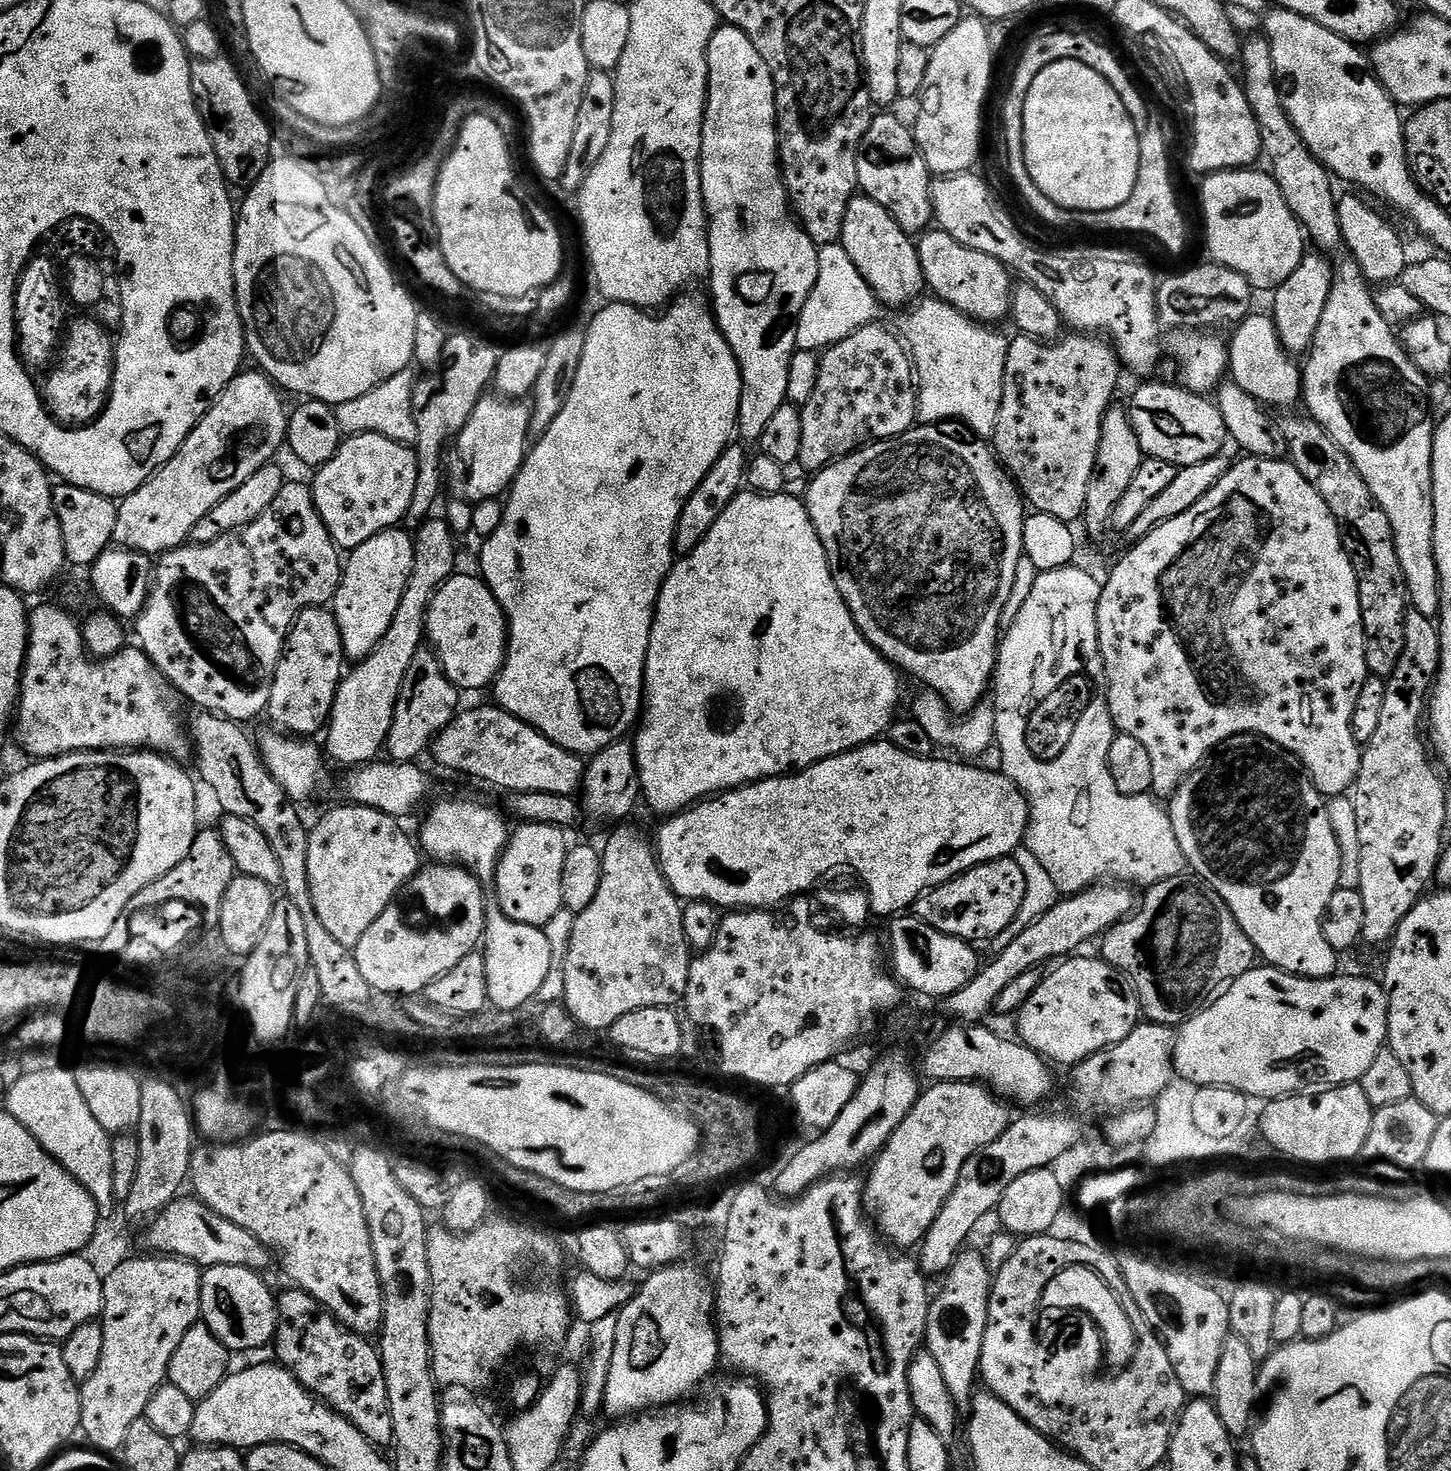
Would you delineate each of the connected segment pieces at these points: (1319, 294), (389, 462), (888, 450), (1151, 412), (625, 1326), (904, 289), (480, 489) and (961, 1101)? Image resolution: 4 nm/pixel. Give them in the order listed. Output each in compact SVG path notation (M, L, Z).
M1306 254L1298 270L1294 270L1294 274L1290 274L1290 278L1286 278L1286 282L1282 282L1282 286L1278 286L1271 297L1273 300L1270 315L1278 330L1278 338L1285 350L1293 354L1307 353L1312 347L1318 334L1318 322L1322 322L1322 310L1326 310L1326 298L1330 298L1333 261L1327 255L1315 255Z
M358 432L349 435L347 439L341 443L340 448L334 454L334 458L330 458L330 462L326 462L322 467L315 469L313 476L316 477L314 477L313 480L310 480L310 487L312 489L312 497L314 498L314 506L318 510L318 514L322 518L322 522L326 526L326 530L330 534L330 538L335 542L337 548L341 550L351 550L358 546L362 546L362 542L366 542L370 538L374 538L374 534L385 532L388 528L397 527L397 525L407 517L410 498L414 498L414 486L418 482L418 462L416 461L415 451L413 451L409 445L394 442L382 434Z
M959 422L921 423L919 426L913 426L909 432L895 436L893 440L877 440L876 443L815 473L809 480L812 481L808 484L806 503L810 522L814 522L814 530L818 530L818 538L826 550L834 582L866 642L870 642L870 646L881 652L888 659L888 663L901 673L909 672L914 679L925 684L925 689L937 692L953 713L971 712L973 707L985 699L984 691L987 688L989 691L996 675L996 661L1002 639L1002 610L1011 587L1014 586L1018 562L1024 555L1026 504L1016 481L1005 472L989 441L977 436L968 425Z
M1144 382L1140 389L1132 396L1132 401L1126 404L1128 410L1128 417L1130 422L1134 426L1134 434L1138 434L1138 442L1142 446L1145 457L1161 460L1162 462L1170 462L1176 465L1177 469L1185 468L1186 466L1194 466L1194 462L1206 462L1206 458L1214 458L1215 456L1221 455L1225 451L1224 443L1227 445L1229 443L1230 437L1228 431L1226 430L1226 422L1222 422L1222 414L1220 409L1216 407L1215 403L1207 395L1198 392L1189 392L1187 388L1183 386L1177 386L1175 388L1172 384L1148 384L1152 382Z
M681 1262L666 1268L657 1268L651 1273L652 1276L641 1288L635 1289L632 1300L625 1308L620 1309L617 1320L617 1341L614 1344L613 1365L610 1368L609 1382L606 1384L604 1409L605 1413L612 1418L631 1418L637 1414L643 1414L649 1410L663 1410L677 1402L684 1402L687 1396L692 1396L700 1388L700 1383L716 1368L716 1363L721 1363L720 1333L716 1330L714 1313L716 1310L716 1288L692 1265L692 1262Z
M863 194L853 196L838 242L850 254L850 262L858 266L858 274L862 274L881 305L903 309L915 305L925 295L924 271L913 237L894 222L886 206L878 206L878 202Z
M486 394L474 406L474 414L470 414L470 422L466 422L466 426L460 432L459 436L454 441L454 452L456 448L456 476L460 479L460 484L464 487L462 492L463 499L472 501L473 505L478 505L483 500L494 500L503 497L505 493L511 489L512 483L516 480L516 475L520 473L520 467L524 464L524 457L530 451L530 433L532 432L532 410L531 407L523 399L520 398L505 398L499 394Z
M949 1080L936 1082L928 1087L921 1091L919 1100L910 1110L910 1114L906 1114L902 1126L894 1130L888 1144L876 1157L871 1165L872 1173L864 1184L864 1202L879 1235L889 1245L900 1250L915 1249L923 1241L930 1226L934 1226L934 1218L938 1218L946 1198L950 1198L962 1174L962 1166L966 1166L966 1162L978 1150L1000 1137L1010 1123L1009 1105L1002 1102L1001 1097L991 1088L979 1082Z

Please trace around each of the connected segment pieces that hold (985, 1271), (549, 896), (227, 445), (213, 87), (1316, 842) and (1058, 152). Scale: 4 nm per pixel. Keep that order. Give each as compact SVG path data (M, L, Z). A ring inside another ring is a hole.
M966 1248L957 1256L946 1274L947 1282L942 1292L933 1297L928 1307L926 1348L941 1367L947 1389L960 1412L971 1409L972 1398L978 1386L981 1346L989 1318L989 1294L993 1279L985 1253Z
M521 823L511 833L504 855L496 863L494 885L499 911L514 922L543 928L564 907L562 898L562 866L566 866L566 854L570 847L565 829L549 824Z
M259 370L241 371L226 386L212 409L198 422L196 429L182 442L182 446L157 472L151 476L138 490L119 501L116 513L118 522L114 522L114 541L121 548L129 548L135 552L145 552L153 558L175 548L183 548L192 538L194 525L214 510L222 498L234 494L250 474L258 474L262 466L273 463L277 459L276 451L283 449L288 434L289 409L284 409L285 397L281 389L270 377Z
M224 59L195 61L192 65L192 89L200 116L212 139L214 154L218 154L218 162L224 171L225 180L232 188L247 190L254 182L258 182L258 178L262 178L266 166L270 163L270 144L274 139L274 133L268 129L263 114L252 105L252 96L248 93L248 88L244 85L239 70L230 61Z
M1235 736L1226 742L1222 742L1212 751L1212 754L1204 760L1203 764L1196 767L1186 779L1177 787L1176 793L1170 798L1166 811L1170 822L1174 826L1174 838L1178 838L1178 846L1182 846L1182 854L1189 869L1193 868L1195 875L1209 888L1213 888L1226 902L1226 906L1234 914L1238 926L1250 938L1255 946L1259 959L1265 965L1281 968L1284 972L1293 972L1296 976L1307 976L1310 980L1324 980L1327 976L1337 975L1336 960L1338 953L1326 942L1324 933L1324 915L1330 898L1340 887L1340 847L1338 838L1334 834L1334 826L1330 822L1328 804L1325 797L1313 786L1312 778L1304 770L1298 757L1287 752L1278 742L1267 740L1264 736Z
M1067 60L1054 62L1054 66L1046 66L1046 70L1042 70L1038 78L1034 78L1034 86L1030 86L1024 111L1024 157L1030 170L1030 178L1034 178L1034 186L1038 186L1038 190L1042 190L1042 194L1046 194L1046 198L1050 198L1050 202L1054 202L1059 208L1068 208L1072 212L1104 212L1122 206L1138 180L1140 138L1141 133L1136 124L1130 118L1130 114L1126 114L1126 106L1122 106L1122 98L1114 94L1114 86L1110 86L1110 82L1106 82L1106 78L1098 74L1098 70L1090 70L1090 66L1082 62Z

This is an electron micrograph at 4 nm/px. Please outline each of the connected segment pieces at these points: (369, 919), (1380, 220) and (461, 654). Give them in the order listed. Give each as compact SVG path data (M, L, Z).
M347 806L348 808L336 808L333 812L328 812L316 825L311 825L308 833L308 841L310 842L310 858L308 865L310 866L310 898L314 898L314 910L318 910L318 919L322 922L322 926L326 926L326 931L337 940L342 942L342 946L347 948L356 949L358 942L362 942L362 934L366 934L366 930L370 930L370 926L374 926L374 922L378 922L378 918L386 911L391 905L393 900L400 895L408 886L408 881L415 878L417 872L422 867L421 849L418 847L417 841L412 840L404 833L404 828L399 819L390 814L382 814L373 808L366 808L363 806Z
M1341 195L1336 205L1347 255L1358 262L1369 285L1397 283L1400 275L1408 269L1410 263L1408 252L1404 249L1404 240L1400 237L1399 230L1382 213L1375 212L1363 200L1365 197L1360 196Z
M454 574L440 587L438 594L428 607L427 639L444 667L444 676L460 689L461 693L476 692L493 683L504 667L504 658L508 655L508 618L504 615L498 598L488 589L488 584L479 575L460 576Z

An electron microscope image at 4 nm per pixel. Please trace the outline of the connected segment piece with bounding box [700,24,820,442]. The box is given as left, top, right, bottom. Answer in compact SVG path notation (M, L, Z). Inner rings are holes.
M733 24L717 27L708 47L708 101L702 126L700 177L704 210L708 214L710 246L710 303L716 325L722 330L740 367L742 398L736 426L741 441L758 438L778 406L789 403L790 362L798 351L798 333L806 302L818 282L820 248L804 233L792 211L784 185L778 151L776 83L766 58L754 50L754 42Z

